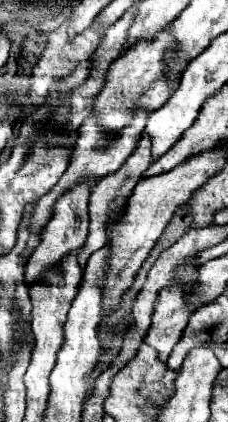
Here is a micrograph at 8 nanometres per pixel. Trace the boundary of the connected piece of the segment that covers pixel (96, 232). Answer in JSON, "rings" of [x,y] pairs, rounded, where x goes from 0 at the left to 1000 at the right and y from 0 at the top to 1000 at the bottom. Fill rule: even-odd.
{"rings":[[[623,315],[596,353],[570,363],[553,386],[518,405],[439,419],[439,429],[412,438],[412,448],[395,448],[395,552],[368,576],[377,590],[360,590],[360,618],[377,618],[377,609],[395,609],[395,600],[412,600],[412,590],[439,590],[447,581],[465,581],[465,524],[482,524],[482,514],[500,514],[500,495],[518,495],[518,486],[535,486],[535,467],[570,467],[579,448],[623,424],[632,405],[658,396],[667,382],[675,377],[658,363],[658,325],[649,325],[649,315]]]}

